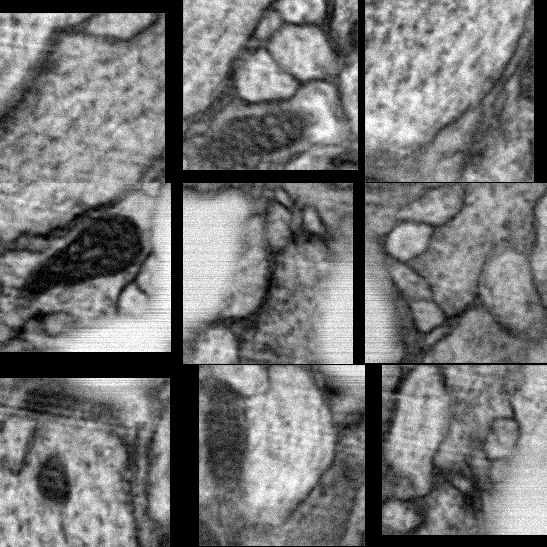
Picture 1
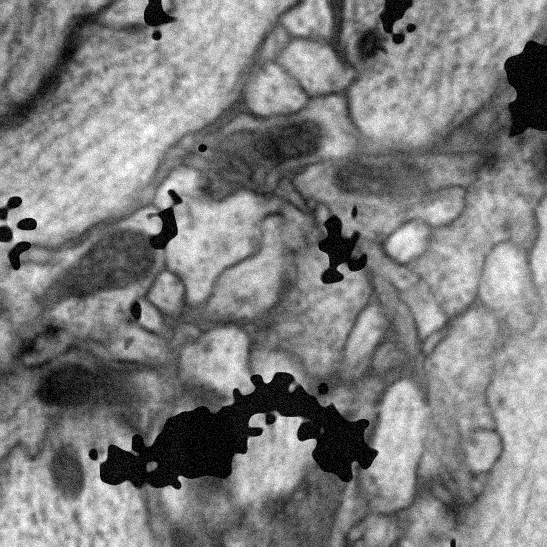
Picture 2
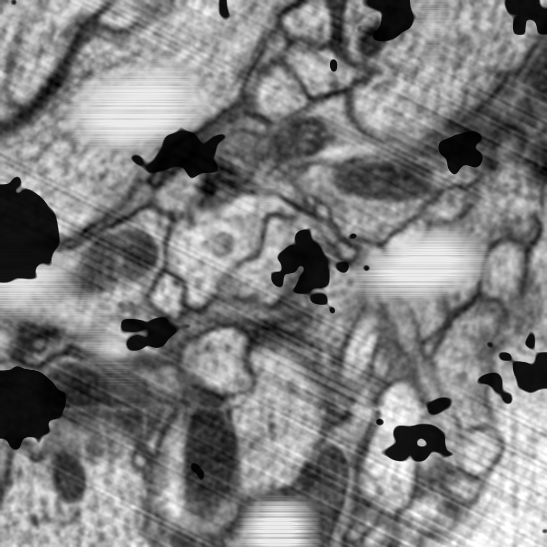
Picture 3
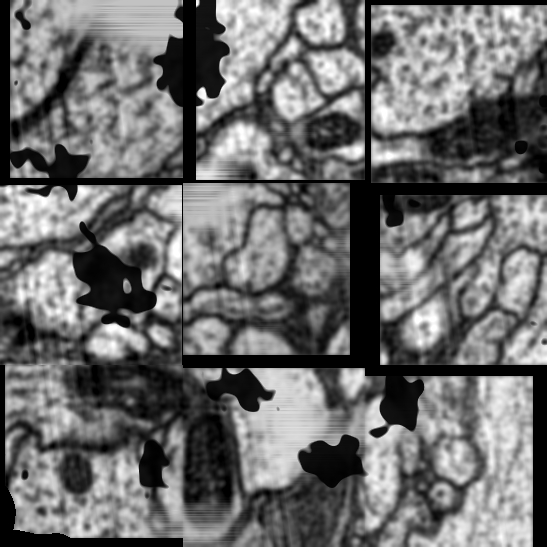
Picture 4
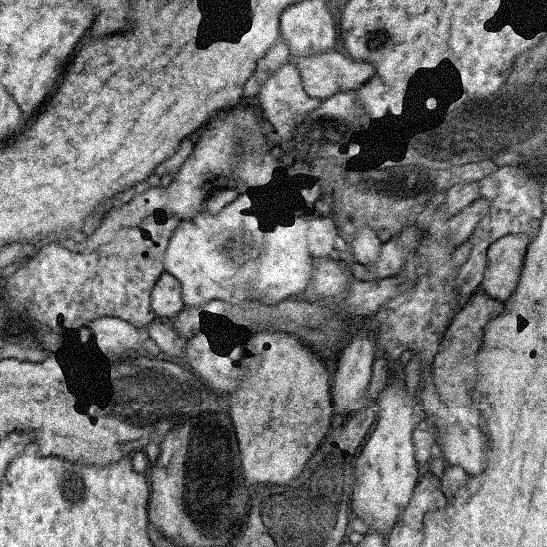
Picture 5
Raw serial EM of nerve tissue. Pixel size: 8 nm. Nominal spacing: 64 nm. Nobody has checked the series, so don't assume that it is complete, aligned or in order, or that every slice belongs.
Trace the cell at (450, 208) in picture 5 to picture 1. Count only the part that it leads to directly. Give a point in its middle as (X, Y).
(430, 208)

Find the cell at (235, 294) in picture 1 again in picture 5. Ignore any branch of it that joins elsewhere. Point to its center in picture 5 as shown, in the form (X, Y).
(286, 269)

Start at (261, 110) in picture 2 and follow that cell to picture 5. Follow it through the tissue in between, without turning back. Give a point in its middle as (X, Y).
(284, 100)

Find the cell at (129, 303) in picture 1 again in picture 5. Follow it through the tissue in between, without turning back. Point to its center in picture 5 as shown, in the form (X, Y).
(171, 344)

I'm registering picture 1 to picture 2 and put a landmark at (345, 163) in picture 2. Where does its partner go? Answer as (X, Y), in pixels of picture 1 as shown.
(337, 150)

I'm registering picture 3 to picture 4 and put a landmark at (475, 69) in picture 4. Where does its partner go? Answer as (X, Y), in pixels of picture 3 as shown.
(469, 64)

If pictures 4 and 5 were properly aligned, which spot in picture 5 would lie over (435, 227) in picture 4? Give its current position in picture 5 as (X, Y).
(421, 215)

